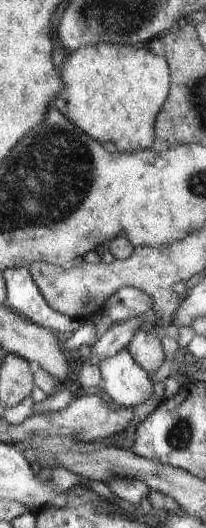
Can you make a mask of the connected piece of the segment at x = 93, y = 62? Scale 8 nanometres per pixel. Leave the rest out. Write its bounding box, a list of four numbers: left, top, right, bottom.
[52,43,170,153]

